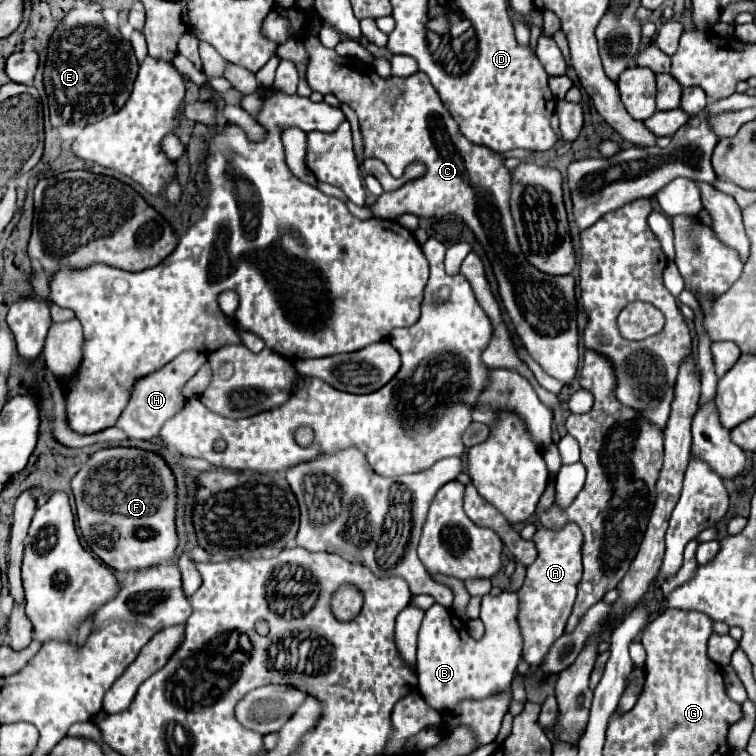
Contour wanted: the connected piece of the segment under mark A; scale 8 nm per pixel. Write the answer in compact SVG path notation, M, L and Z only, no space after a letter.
M567 522L559 530L539 526L533 536L533 542L539 554L535 562L527 568L525 582L517 592L519 596L517 622L523 636L523 660L537 668L543 656L547 654L549 646L565 632L565 624L575 602L577 584L583 572L583 566L581 566L583 534L579 526L573 522Z

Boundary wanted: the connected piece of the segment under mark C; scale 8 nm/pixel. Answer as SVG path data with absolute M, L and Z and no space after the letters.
M307 38L305 48L309 52L309 64L307 64L307 82L313 92L329 92L337 96L341 102L349 104L357 118L359 118L359 128L363 136L363 158L379 158L393 177L403 176L405 168L411 162L423 162L427 166L427 174L423 178L417 178L413 182L407 182L395 192L384 192L373 210L375 218L385 218L385 220L397 220L401 214L415 214L419 218L429 218L429 216L447 216L455 214L465 220L465 224L473 230L481 246L485 248L495 278L499 282L499 296L505 304L505 310L515 326L515 332L519 334L523 346L531 354L531 358L547 372L549 376L561 380L561 382L571 382L577 372L579 364L579 334L577 334L577 302L575 302L575 280L573 276L547 276L535 270L525 256L521 254L517 234L513 228L513 218L509 210L509 194L511 194L511 174L503 166L503 158L497 152L491 152L489 148L475 146L473 142L467 142L463 134L459 134L457 122L451 118L447 108L443 106L437 90L431 86L427 74L417 72L409 78L379 78L375 74L375 68L367 62L349 62L349 58L341 58L335 50L325 48L319 38Z

